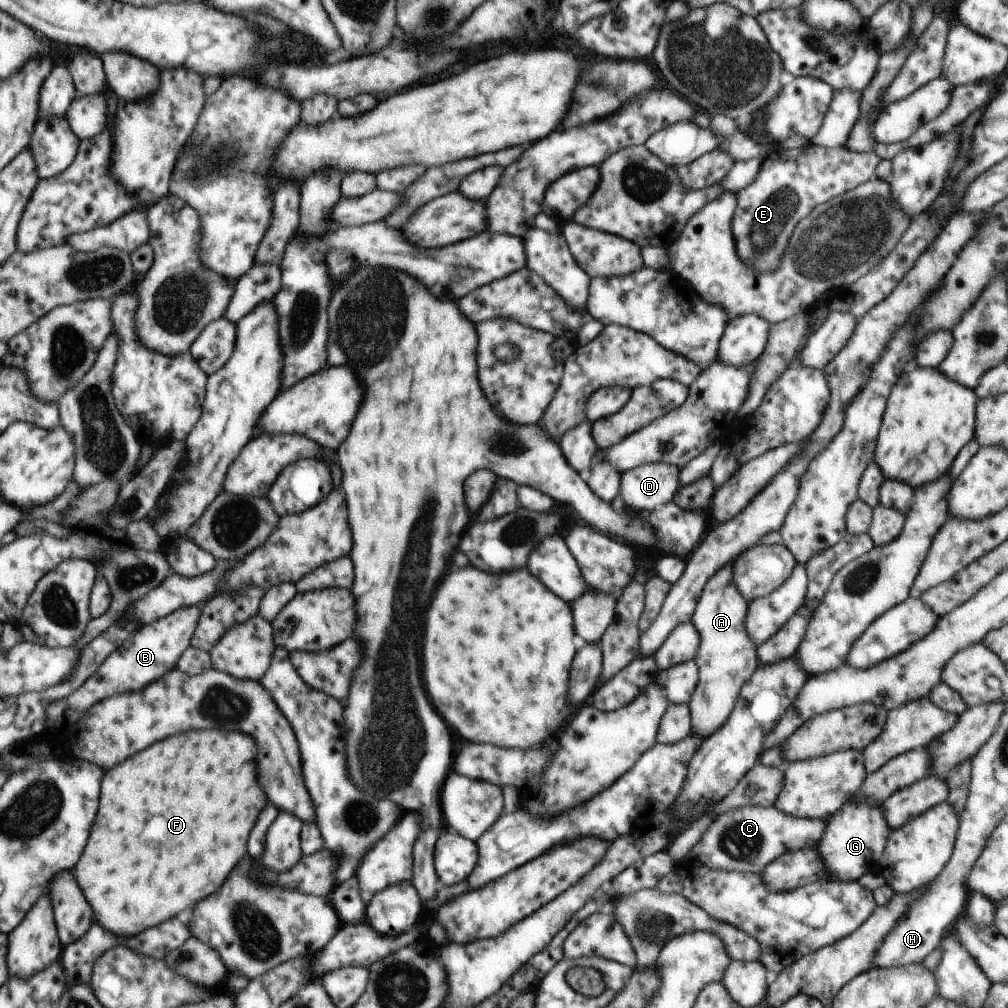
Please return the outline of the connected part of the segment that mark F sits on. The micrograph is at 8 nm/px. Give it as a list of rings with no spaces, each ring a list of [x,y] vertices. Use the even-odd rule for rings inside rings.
[[[190,730],[156,742],[126,766],[106,772],[100,824],[94,826],[94,838],[102,840],[90,838],[76,870],[96,922],[116,936],[134,936],[216,893],[240,856],[247,855],[248,834],[264,806],[266,794],[256,782],[256,744],[238,732]]]

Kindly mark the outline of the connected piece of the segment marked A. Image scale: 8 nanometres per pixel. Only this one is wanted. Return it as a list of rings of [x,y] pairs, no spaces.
[[[733,563],[719,568],[701,591],[693,617],[700,635],[700,646],[694,661],[699,668],[699,679],[689,706],[691,734],[708,738],[722,728],[741,693],[744,683],[758,668],[757,646],[745,627],[749,604],[733,581]]]

